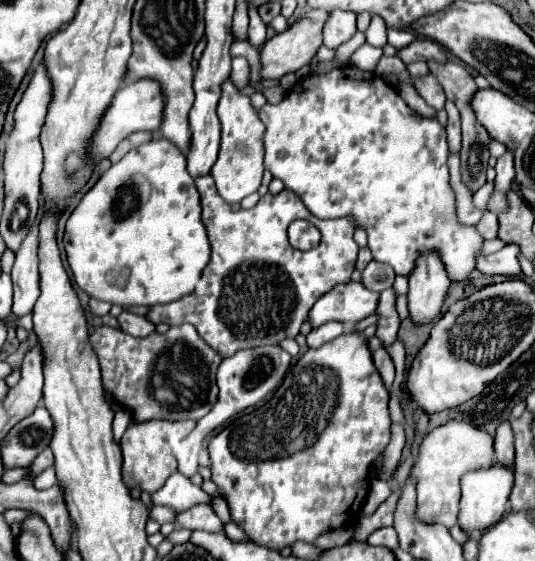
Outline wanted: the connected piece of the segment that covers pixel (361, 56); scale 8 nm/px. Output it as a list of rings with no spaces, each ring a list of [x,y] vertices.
[[[363,44],[363,46],[351,56],[351,64],[355,64],[355,66],[361,68],[361,70],[375,72],[375,68],[377,68],[381,56],[383,56],[383,50],[381,50],[381,48],[375,48],[375,46]]]

